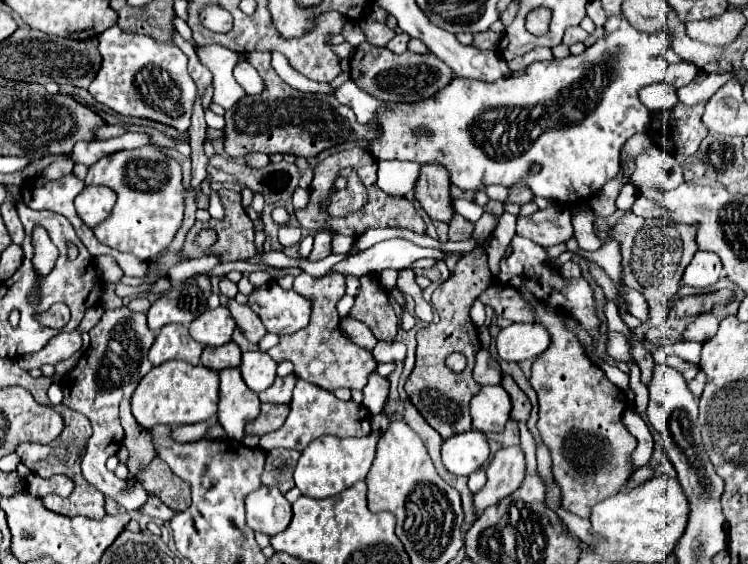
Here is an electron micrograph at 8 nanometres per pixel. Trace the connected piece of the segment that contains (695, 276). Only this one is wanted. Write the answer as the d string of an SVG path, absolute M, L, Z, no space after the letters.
M699 250L689 262L689 266L685 268L683 284L695 286L695 288L707 288L715 284L721 278L721 274L723 274L723 266L719 256L715 256L713 252Z

